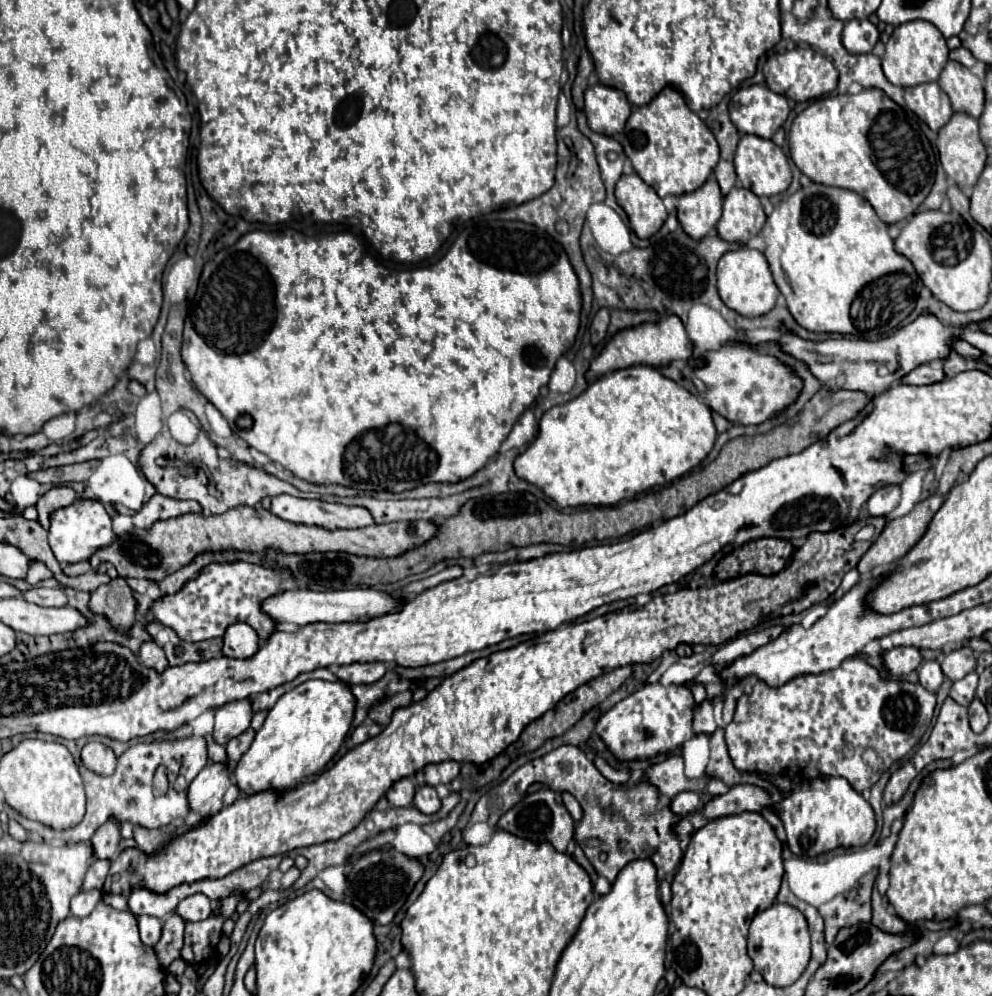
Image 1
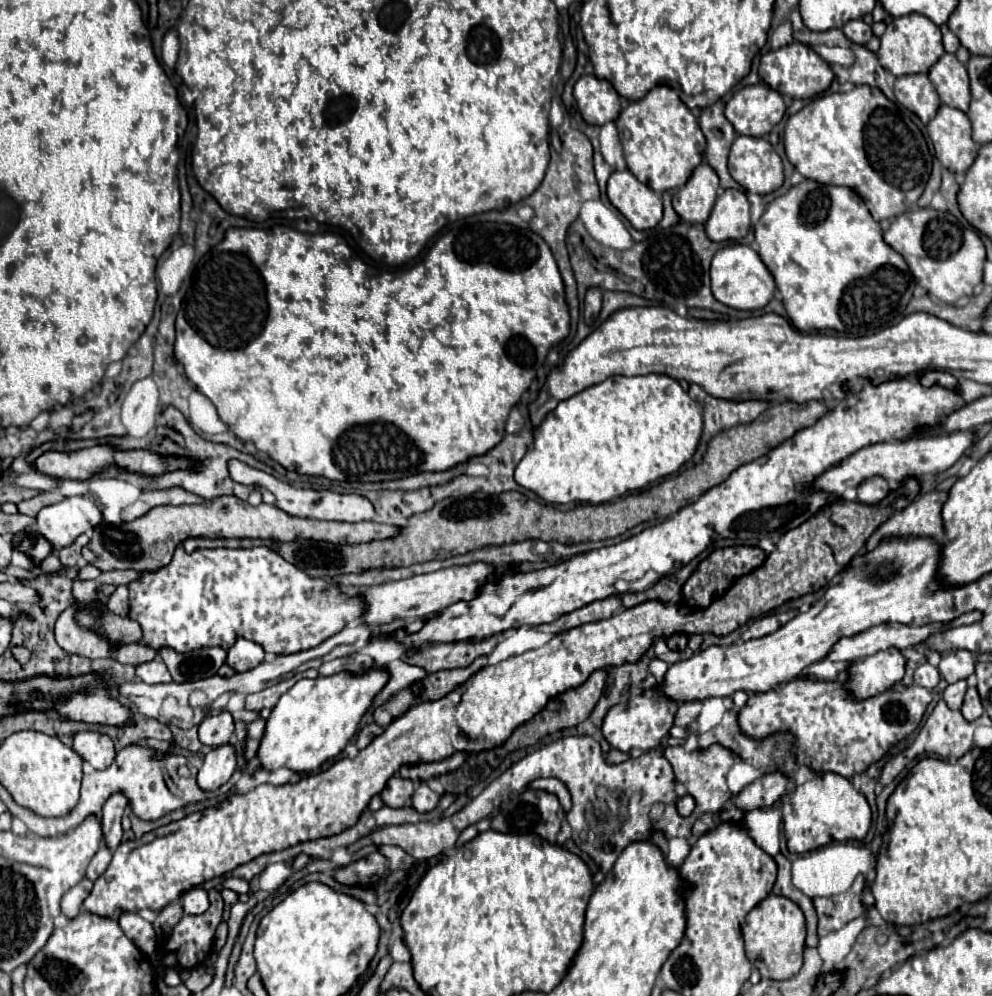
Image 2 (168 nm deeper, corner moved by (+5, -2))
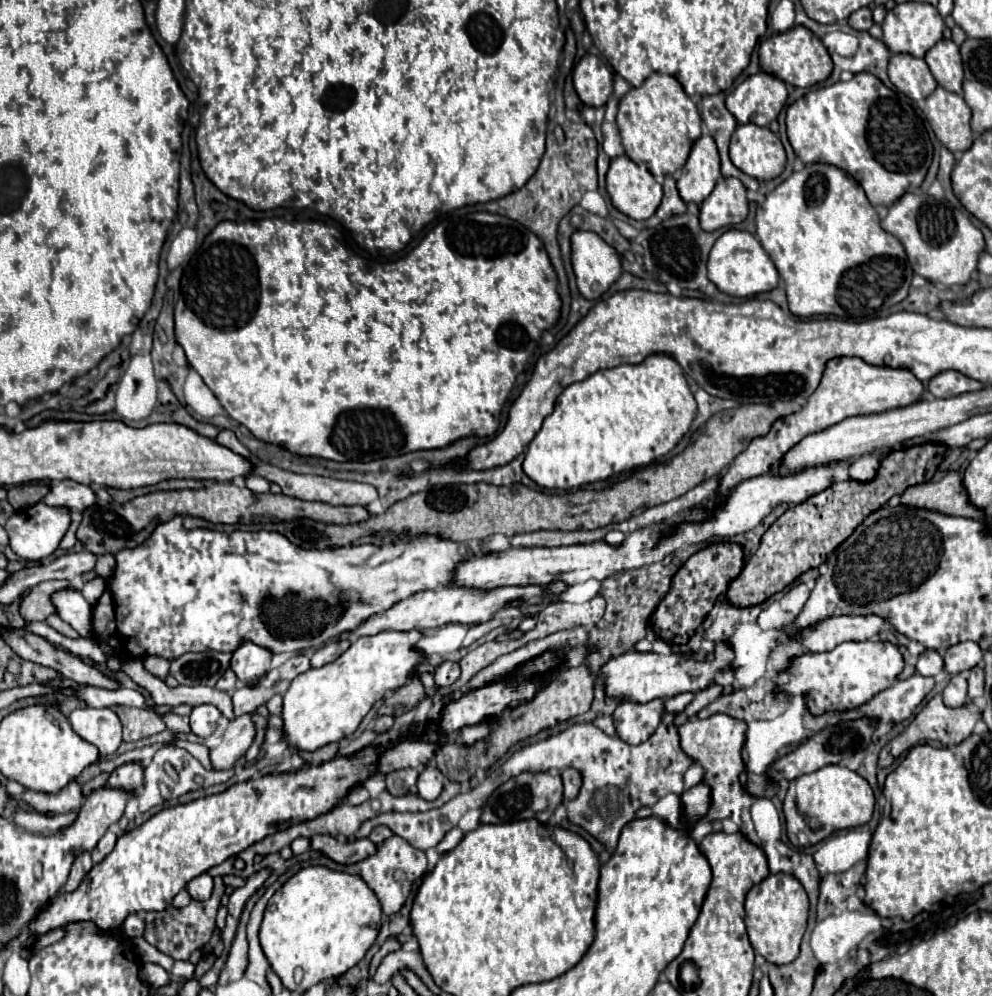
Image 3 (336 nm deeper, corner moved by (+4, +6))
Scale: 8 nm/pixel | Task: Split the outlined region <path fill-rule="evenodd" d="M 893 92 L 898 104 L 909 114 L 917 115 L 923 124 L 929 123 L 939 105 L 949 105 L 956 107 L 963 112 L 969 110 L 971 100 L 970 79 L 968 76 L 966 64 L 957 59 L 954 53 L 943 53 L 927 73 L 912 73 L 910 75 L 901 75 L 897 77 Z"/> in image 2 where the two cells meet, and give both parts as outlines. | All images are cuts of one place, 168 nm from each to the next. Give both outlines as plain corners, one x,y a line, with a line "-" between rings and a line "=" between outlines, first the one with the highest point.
943,53
926,74
937,90
941,104
963,112
969,110
970,79
966,64
957,59
954,53
=
912,73
897,77
893,92
898,104
909,114
917,115
923,124
929,123
941,100
926,73

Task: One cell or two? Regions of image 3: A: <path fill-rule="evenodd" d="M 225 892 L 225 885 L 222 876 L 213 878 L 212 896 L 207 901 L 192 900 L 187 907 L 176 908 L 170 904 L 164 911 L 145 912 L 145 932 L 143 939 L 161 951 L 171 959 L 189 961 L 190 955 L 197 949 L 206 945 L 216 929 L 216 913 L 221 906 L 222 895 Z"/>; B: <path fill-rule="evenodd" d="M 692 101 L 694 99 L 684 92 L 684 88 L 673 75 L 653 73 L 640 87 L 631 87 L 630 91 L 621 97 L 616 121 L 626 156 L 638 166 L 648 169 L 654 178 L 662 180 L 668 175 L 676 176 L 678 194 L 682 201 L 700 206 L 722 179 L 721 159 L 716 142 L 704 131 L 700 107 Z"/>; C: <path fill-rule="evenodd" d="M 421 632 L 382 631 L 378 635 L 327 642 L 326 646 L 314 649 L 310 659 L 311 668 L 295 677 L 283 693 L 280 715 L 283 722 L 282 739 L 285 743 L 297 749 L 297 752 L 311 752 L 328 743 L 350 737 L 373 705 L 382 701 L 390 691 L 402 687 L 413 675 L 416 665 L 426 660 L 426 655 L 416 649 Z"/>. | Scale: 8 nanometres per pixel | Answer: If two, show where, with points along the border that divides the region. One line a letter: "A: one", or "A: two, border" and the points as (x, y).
A: one
B: two, border (705, 132), (693, 143), (685, 163), (676, 175)
C: two, border (352, 639), (349, 647), (334, 660), (311, 668)

